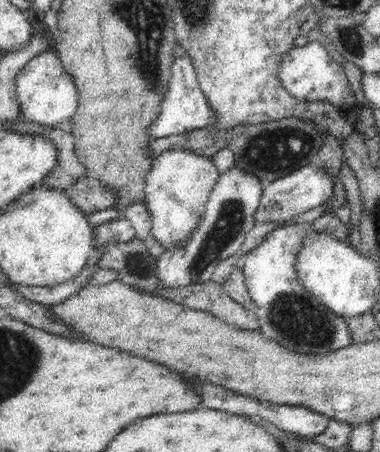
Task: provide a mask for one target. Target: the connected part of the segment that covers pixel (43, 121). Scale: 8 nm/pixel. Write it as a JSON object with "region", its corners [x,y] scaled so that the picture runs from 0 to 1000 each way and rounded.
{"region":[[[137,108],[103,117],[58,150],[42,173],[42,219],[58,254],[108,279],[184,268],[205,239],[203,192]]]}

